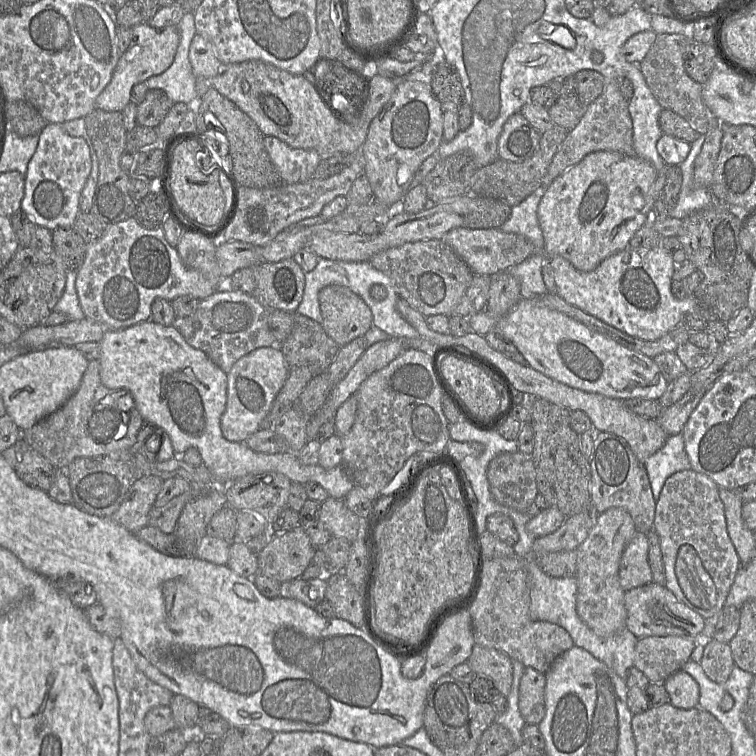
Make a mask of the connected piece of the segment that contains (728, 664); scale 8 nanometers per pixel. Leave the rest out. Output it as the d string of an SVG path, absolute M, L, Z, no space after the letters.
M712 638L704 646L699 663L707 677L718 683L727 680L735 665L730 645Z

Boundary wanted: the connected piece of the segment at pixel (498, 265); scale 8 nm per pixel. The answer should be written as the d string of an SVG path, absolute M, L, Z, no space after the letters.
M453 228L442 238L477 276L491 276L522 263L535 254L534 246L522 235L505 233L499 228Z

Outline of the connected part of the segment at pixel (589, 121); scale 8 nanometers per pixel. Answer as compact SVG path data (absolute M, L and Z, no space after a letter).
M606 80L602 93L588 106L578 125L568 130L566 139L554 155L541 183L547 187L563 172L578 164L586 155L597 151L619 152L635 156L633 146L633 124L628 109L629 101L622 95L617 80Z

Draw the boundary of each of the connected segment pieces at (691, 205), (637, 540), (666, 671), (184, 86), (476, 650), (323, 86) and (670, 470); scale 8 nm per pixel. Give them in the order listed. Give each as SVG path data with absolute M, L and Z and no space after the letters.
M705 135L699 137L692 142L691 149L687 158L679 165L682 174L682 184L675 206L669 211L669 216L684 219L689 214L713 206L708 188L694 188L693 171L694 161L699 155Z
M636 531L622 553L618 575L624 591L653 581L648 562L647 534Z
M680 636L638 638L634 666L653 683L664 681L682 669L690 659L696 640Z
M186 12L177 24L180 42L171 66L159 75L145 81L149 89L157 88L166 92L174 102L194 105L198 101L197 77L192 71L189 49L197 32L192 12Z
M474 645L467 660L476 675L492 679L498 693L508 696L513 683L512 659L495 648Z
M320 58L309 73L305 73L312 82L323 100L340 119L350 118L354 121L369 95L368 78L352 69L344 69L334 66L327 58Z
M682 432L678 435L670 436L662 448L645 461L644 466L650 481L653 498L656 502L666 479L670 475L691 468L685 451Z

